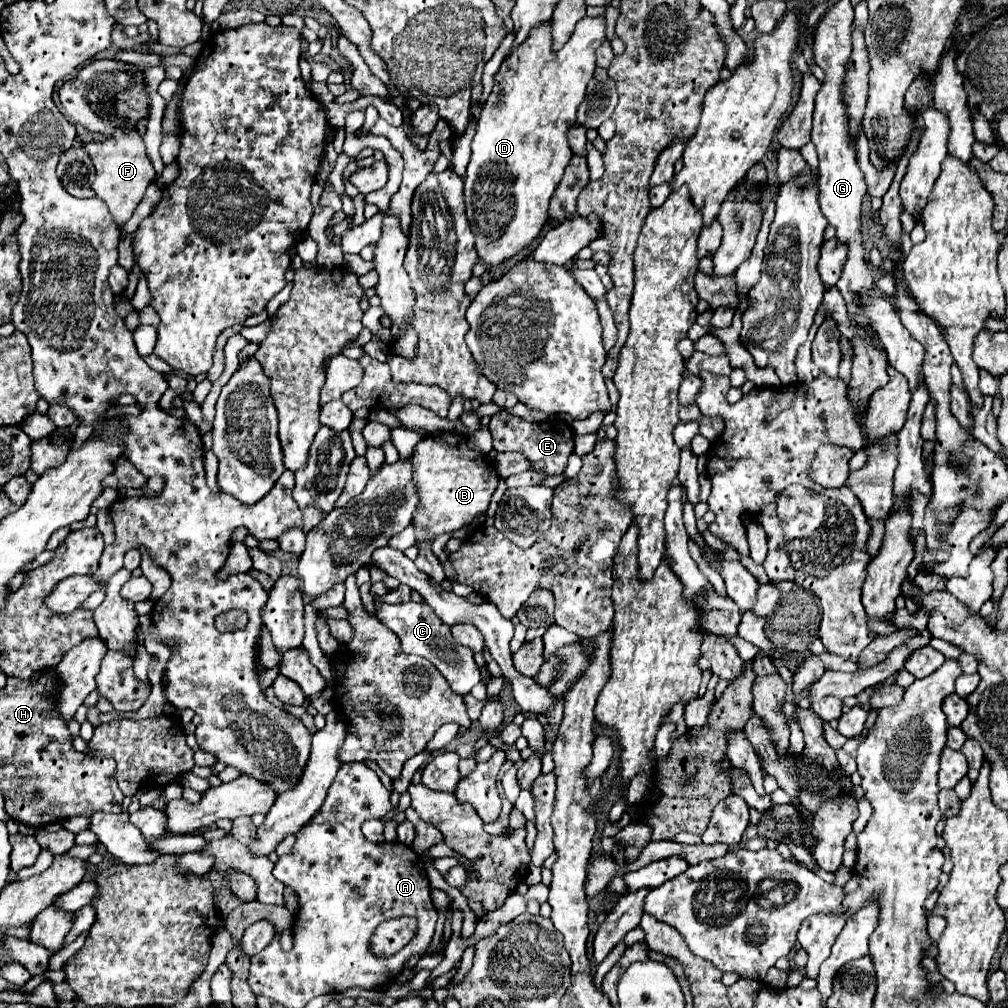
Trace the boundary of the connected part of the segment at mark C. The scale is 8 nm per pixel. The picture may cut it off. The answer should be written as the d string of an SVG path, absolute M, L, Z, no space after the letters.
M374 601L374 615L376 619L386 625L390 631L396 633L396 637L400 639L400 647L406 653L414 653L420 655L424 659L428 659L436 669L440 669L440 673L444 675L444 679L448 681L448 685L458 693L458 695L468 695L470 689L480 683L480 669L472 659L472 651L462 647L460 643L454 641L450 627L434 613L434 609L428 603L382 603L382 601Z

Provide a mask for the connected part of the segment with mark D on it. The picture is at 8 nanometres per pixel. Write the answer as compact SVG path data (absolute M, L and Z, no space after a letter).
M584 17L576 23L576 29L568 43L560 51L552 51L550 23L536 25L530 37L508 55L496 73L494 89L478 117L476 135L472 141L472 159L464 177L464 203L468 225L476 237L476 253L482 263L496 267L518 251L526 249L544 229L548 221L548 205L554 195L564 169L570 163L572 149L566 141L570 125L576 121L578 105L584 101L586 85L596 67L596 49L606 37L604 17Z

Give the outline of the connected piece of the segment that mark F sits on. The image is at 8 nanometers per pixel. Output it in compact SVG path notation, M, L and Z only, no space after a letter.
M116 127L116 133L110 139L83 143L82 146L85 151L88 151L88 155L96 167L96 179L92 183L92 189L108 205L116 225L122 227L132 217L136 205L142 201L146 187L156 177L152 161L146 153L146 145L140 137L138 129L124 131L124 127Z

